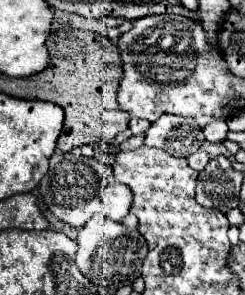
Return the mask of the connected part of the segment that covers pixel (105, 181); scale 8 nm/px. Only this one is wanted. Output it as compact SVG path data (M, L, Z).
M56 152L50 158L50 170L42 178L38 190L48 210L74 228L82 228L94 214L104 214L114 222L122 222L132 206L132 192L128 190L128 186L114 180L112 166L106 166L96 158L78 156L74 152Z

